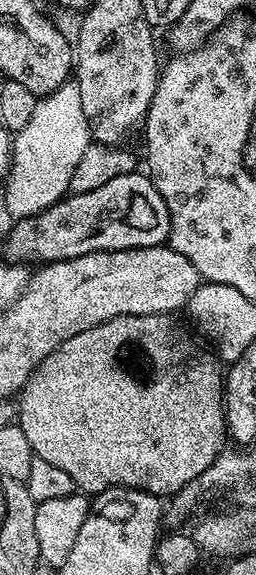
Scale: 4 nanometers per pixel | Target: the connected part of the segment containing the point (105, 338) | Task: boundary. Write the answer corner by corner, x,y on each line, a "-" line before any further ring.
168,314
116,316
53,350
16,398
16,423
28,436
34,457
64,468
75,487
90,496
114,486
173,496
207,470
228,442
224,370
219,359
205,354
174,320

